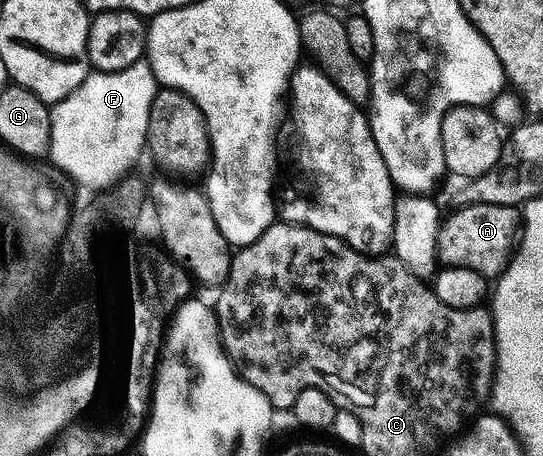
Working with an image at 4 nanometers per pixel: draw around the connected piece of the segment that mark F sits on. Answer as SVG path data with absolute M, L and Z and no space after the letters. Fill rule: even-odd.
M146 60L130 64L130 68L122 68L118 72L90 72L86 80L78 84L74 92L70 92L70 96L51 107L48 154L53 164L62 173L69 174L74 181L89 186L92 192L104 192L115 187L112 185L116 181L119 183L129 173L127 170L139 160L140 153L145 153L150 124L150 104L154 104L157 89L156 77Z

